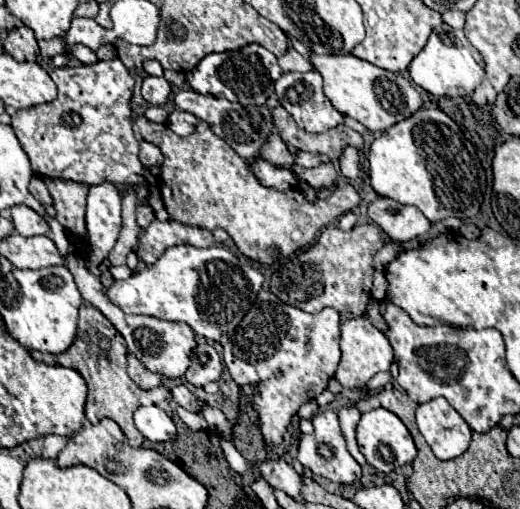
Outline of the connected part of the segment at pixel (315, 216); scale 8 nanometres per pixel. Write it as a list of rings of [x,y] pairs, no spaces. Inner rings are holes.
[[[140,115],[134,121],[134,133],[138,139],[158,145],[164,153],[160,193],[170,219],[210,231],[222,228],[246,257],[258,263],[274,263],[304,249],[316,239],[322,225],[332,223],[360,203],[360,195],[350,183],[340,183],[324,201],[308,201],[298,187],[278,191],[260,185],[256,175],[248,175],[248,163],[216,137],[204,121],[198,123],[194,135],[178,137],[166,123],[154,123]]]

